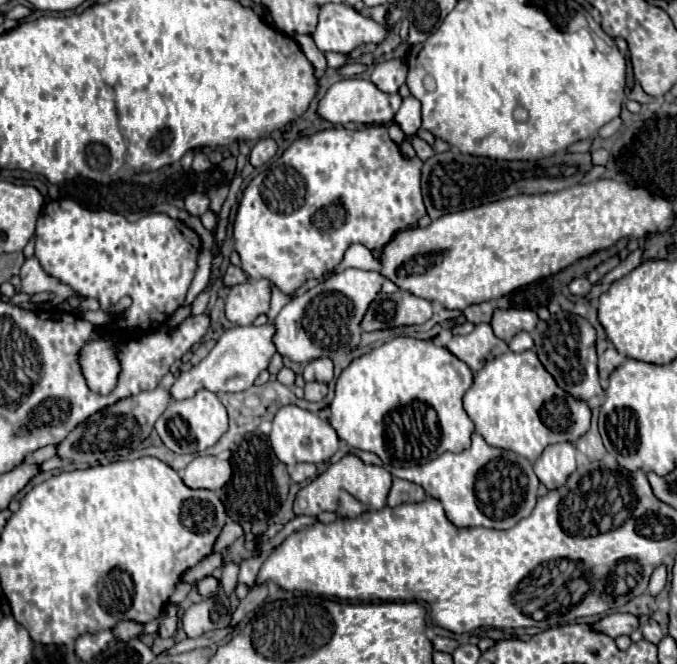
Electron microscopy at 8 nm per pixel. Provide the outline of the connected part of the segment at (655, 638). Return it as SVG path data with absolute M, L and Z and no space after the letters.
M647 621L643 627L641 627L641 631L643 631L643 637L647 639L647 641L651 641L651 643L659 643L661 641L661 629L659 629L659 625L655 623L655 621Z

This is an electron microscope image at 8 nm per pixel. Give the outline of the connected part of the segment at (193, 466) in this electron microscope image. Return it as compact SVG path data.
M195 457L183 471L181 481L191 489L219 491L231 477L231 465L217 457Z

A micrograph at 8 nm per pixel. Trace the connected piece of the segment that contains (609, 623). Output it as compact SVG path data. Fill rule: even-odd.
M615 613L615 615L607 615L607 617L601 617L599 621L591 623L591 627L603 635L609 635L609 637L619 637L619 635L631 635L637 627L639 627L639 621L637 617L629 615L629 613Z

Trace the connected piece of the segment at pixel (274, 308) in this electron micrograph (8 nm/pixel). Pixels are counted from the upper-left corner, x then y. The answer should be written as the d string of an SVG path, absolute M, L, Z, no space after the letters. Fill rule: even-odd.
M273 287L271 291L273 291L273 295L271 295L271 309L267 311L269 321L273 321L277 317L277 313L289 303L289 299L292 299L292 295L286 295L283 291L279 291L277 287Z

